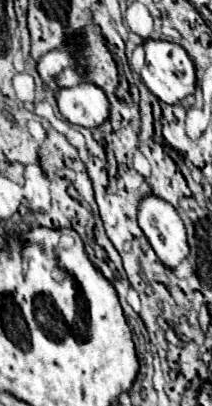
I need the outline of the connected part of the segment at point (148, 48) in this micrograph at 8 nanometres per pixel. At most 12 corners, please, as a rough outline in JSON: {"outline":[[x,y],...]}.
{"outline":[[146,39],[144,85],[176,105],[194,93],[188,53],[172,41]]}

